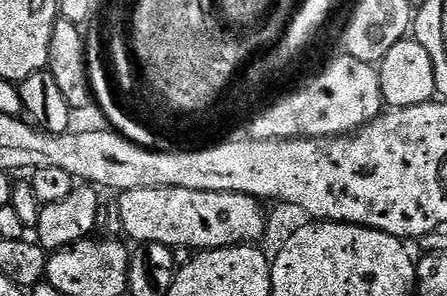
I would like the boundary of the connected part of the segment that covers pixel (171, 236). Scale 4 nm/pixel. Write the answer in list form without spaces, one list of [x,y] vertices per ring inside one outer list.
[[[125,189],[120,197],[120,225],[133,237],[133,242],[162,243],[169,247],[181,245],[193,251],[224,249],[227,245],[259,242],[268,221],[264,218],[265,206],[245,193],[215,193],[189,189]]]

